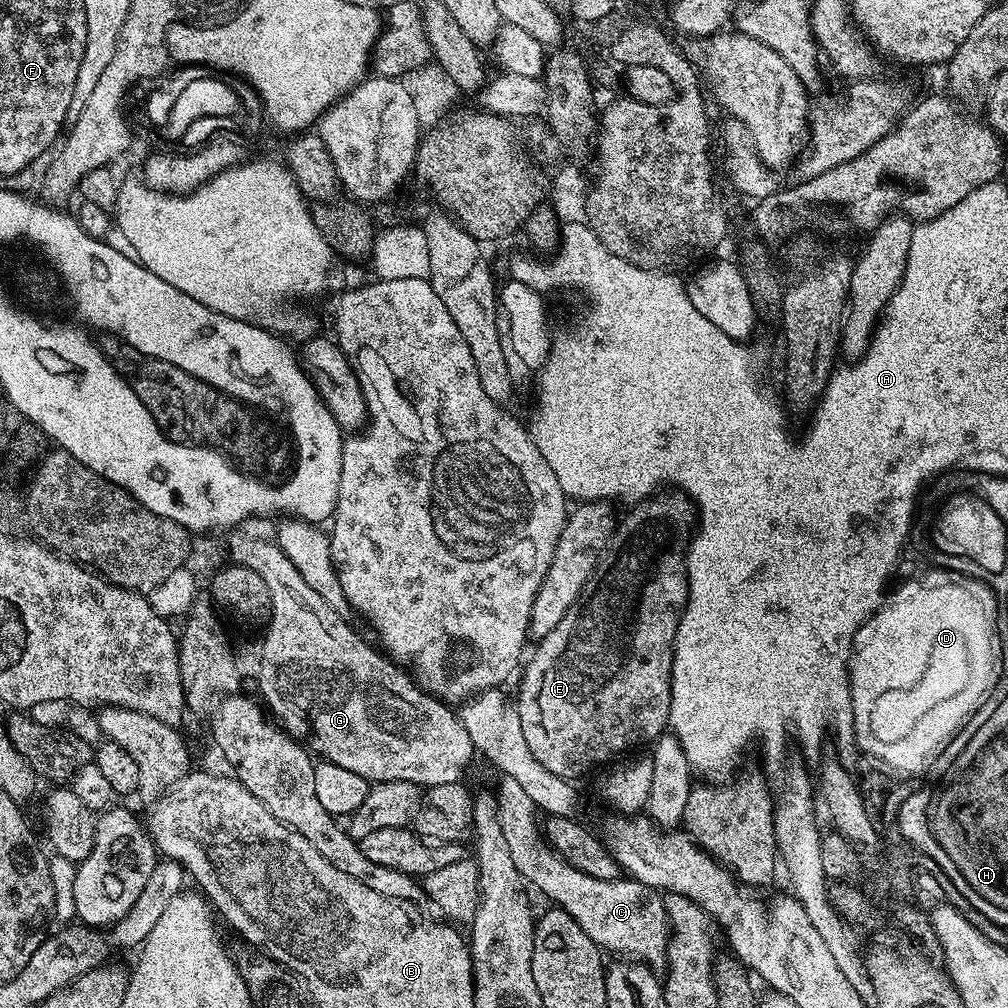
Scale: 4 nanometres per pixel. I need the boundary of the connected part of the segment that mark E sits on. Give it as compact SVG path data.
M676 495L680 496L645 498L633 507L636 509L625 520L623 518L617 523L607 551L597 561L592 576L585 582L577 600L566 610L558 626L554 626L554 630L538 640L537 648L532 652L532 661L523 665L525 668L524 677L520 680L520 693L514 696L516 713L522 722L522 738L526 738L526 746L533 758L563 780L575 781L576 776L586 775L591 768L614 759L619 752L624 752L627 748L655 741L656 737L668 728L668 710L672 701L672 647L676 641L678 622L688 601L686 553L694 535L694 505L687 495Z

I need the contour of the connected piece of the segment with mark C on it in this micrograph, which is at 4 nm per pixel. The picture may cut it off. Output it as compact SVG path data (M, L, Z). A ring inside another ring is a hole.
M504 778L501 781L500 788L498 787L498 818L513 869L521 877L524 875L542 895L549 896L553 905L570 913L574 922L578 922L578 926L582 926L582 930L601 949L625 952L628 955L625 957L635 958L653 969L663 969L669 934L664 896L641 880L599 880L563 860L552 849L552 845L542 838L541 821L536 821L538 809L534 802L530 802L526 790L522 790L522 786L513 780Z

